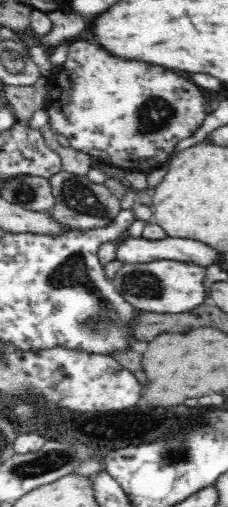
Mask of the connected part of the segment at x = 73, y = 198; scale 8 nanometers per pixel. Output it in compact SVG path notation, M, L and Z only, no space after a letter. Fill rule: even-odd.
M60 171L48 178L54 195L54 206L48 208L46 213L60 224L72 230L87 230L103 228L114 221L120 209L120 200L112 194L108 187L102 184L95 184L88 180L86 175L75 175Z

